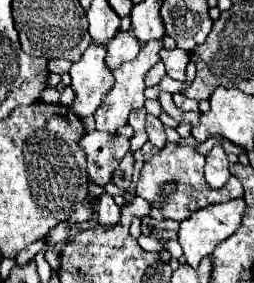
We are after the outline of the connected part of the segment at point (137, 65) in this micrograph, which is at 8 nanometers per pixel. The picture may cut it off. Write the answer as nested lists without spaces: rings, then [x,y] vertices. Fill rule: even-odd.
[[[162,39],[150,41],[150,43],[142,45],[142,49],[140,49],[140,53],[138,53],[136,59],[128,61],[126,65],[122,65],[120,69],[114,71],[116,83],[114,83],[114,87],[110,89],[110,93],[104,97],[104,103],[100,105],[100,109],[94,113],[96,131],[116,133],[122,125],[128,125],[128,117],[130,117],[130,113],[132,113],[134,109],[142,109],[142,107],[144,107],[144,101],[146,101],[146,97],[144,97],[144,89],[146,89],[144,77],[146,77],[146,73],[160,61],[160,57],[158,57],[158,51],[160,51],[160,49],[162,49]]]

